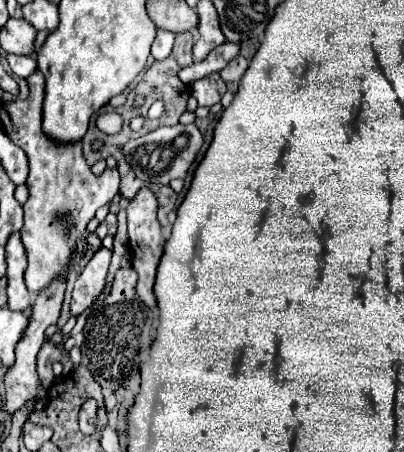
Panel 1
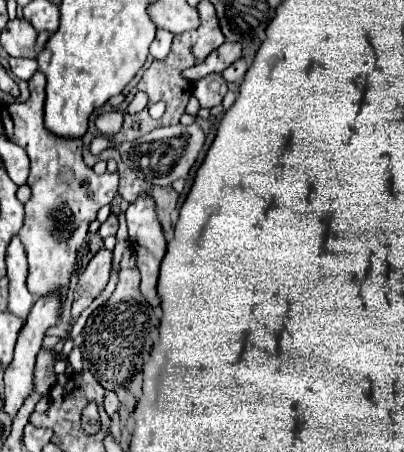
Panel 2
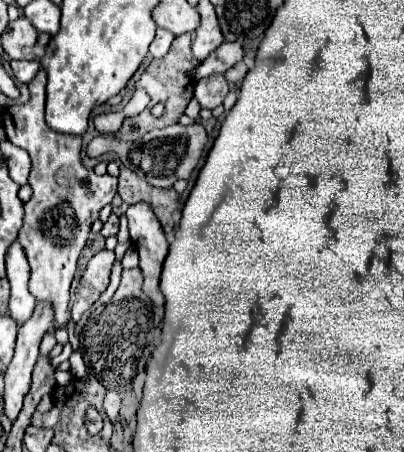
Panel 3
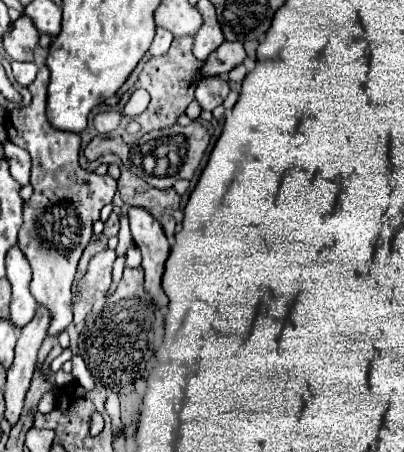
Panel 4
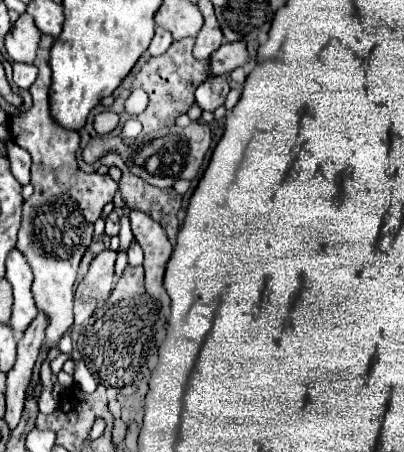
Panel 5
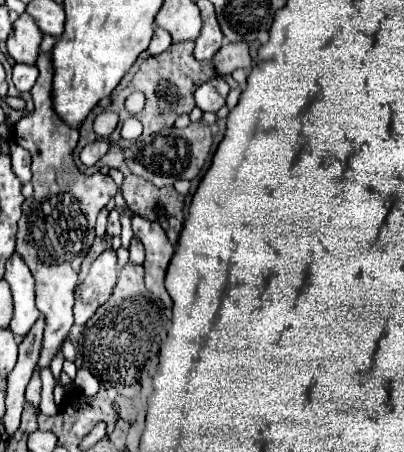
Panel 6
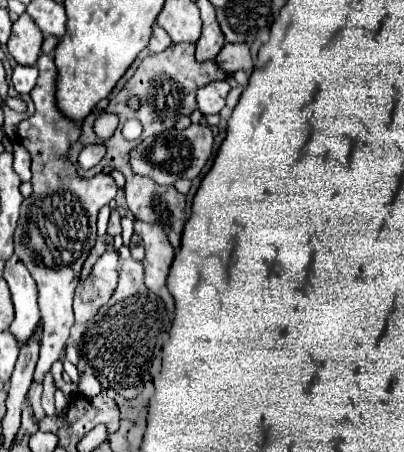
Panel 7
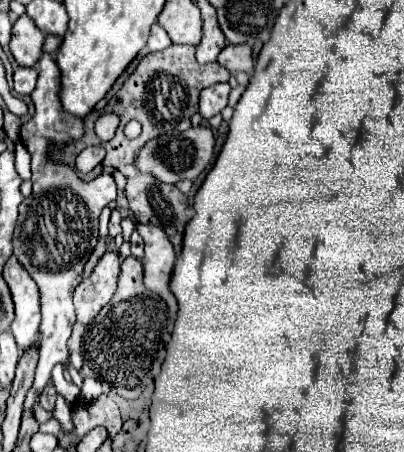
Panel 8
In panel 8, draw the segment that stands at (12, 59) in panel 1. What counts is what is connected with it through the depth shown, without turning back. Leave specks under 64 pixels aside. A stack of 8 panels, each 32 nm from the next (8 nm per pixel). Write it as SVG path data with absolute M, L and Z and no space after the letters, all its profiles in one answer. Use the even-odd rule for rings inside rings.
M18 68L14 72L14 90L18 94L32 94L36 88L38 70L36 68Z

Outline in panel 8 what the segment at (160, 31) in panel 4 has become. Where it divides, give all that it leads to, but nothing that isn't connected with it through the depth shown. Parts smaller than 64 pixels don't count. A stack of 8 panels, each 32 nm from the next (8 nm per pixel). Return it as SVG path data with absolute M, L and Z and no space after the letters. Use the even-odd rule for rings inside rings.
M152 24L152 30L150 30L150 38L148 38L148 48L150 52L158 52L158 50L164 50L168 48L172 42L166 34L166 30L160 26L160 24Z

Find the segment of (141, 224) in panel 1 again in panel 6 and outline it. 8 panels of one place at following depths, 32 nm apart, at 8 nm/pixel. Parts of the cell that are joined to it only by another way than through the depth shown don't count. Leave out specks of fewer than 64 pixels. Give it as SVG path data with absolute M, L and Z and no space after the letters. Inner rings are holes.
M134 216L132 218L132 228L134 228L134 234L142 240L142 244L146 248L146 260L144 260L146 288L154 296L160 296L166 310L170 312L172 310L172 298L164 288L164 276L166 276L168 264L172 260L174 248L168 242L166 232L156 222L148 222L140 216Z

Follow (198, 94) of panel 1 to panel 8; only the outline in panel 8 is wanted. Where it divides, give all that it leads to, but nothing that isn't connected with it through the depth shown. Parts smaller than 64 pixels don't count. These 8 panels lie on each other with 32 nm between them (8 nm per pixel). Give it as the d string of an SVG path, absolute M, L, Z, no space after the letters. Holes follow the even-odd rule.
M214 84L206 88L200 94L200 116L208 120L214 114L220 114L222 108L228 104L228 94L230 94L230 84Z

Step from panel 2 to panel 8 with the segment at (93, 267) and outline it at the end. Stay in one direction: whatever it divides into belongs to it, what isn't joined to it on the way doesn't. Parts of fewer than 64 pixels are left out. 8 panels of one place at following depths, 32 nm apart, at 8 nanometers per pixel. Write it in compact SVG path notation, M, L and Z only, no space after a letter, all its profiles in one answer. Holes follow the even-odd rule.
M106 252L96 264L94 272L84 278L74 290L74 306L80 324L88 324L98 312L112 300L116 292L116 280L120 274L120 256Z

